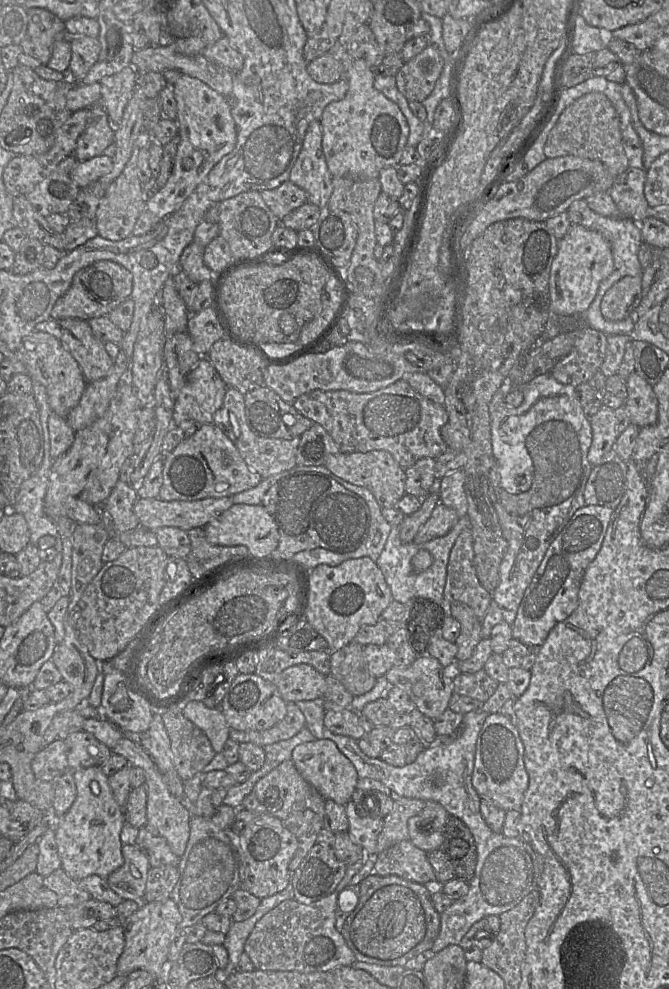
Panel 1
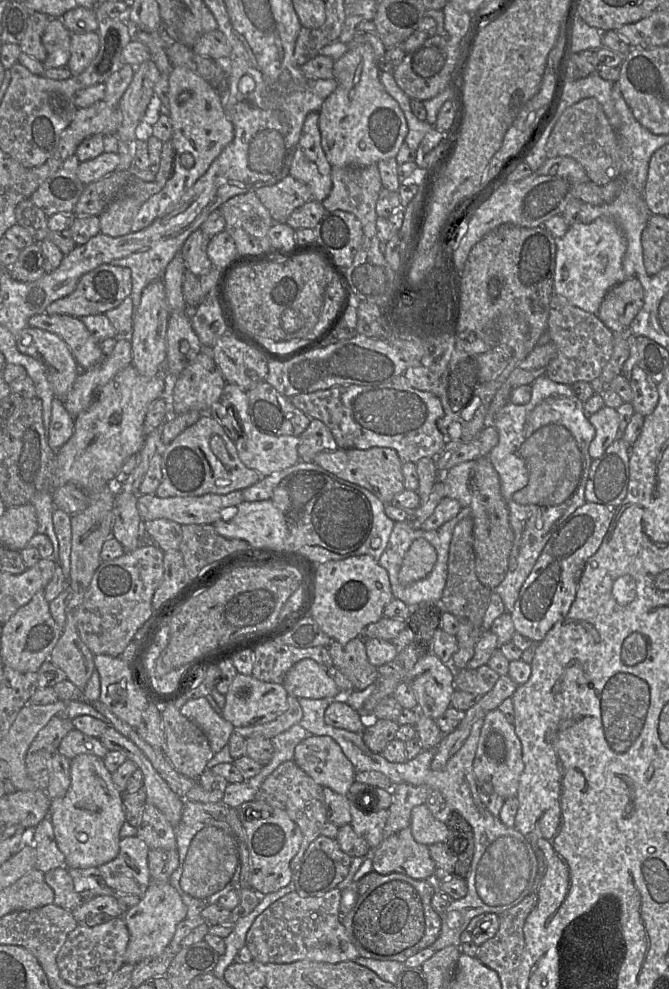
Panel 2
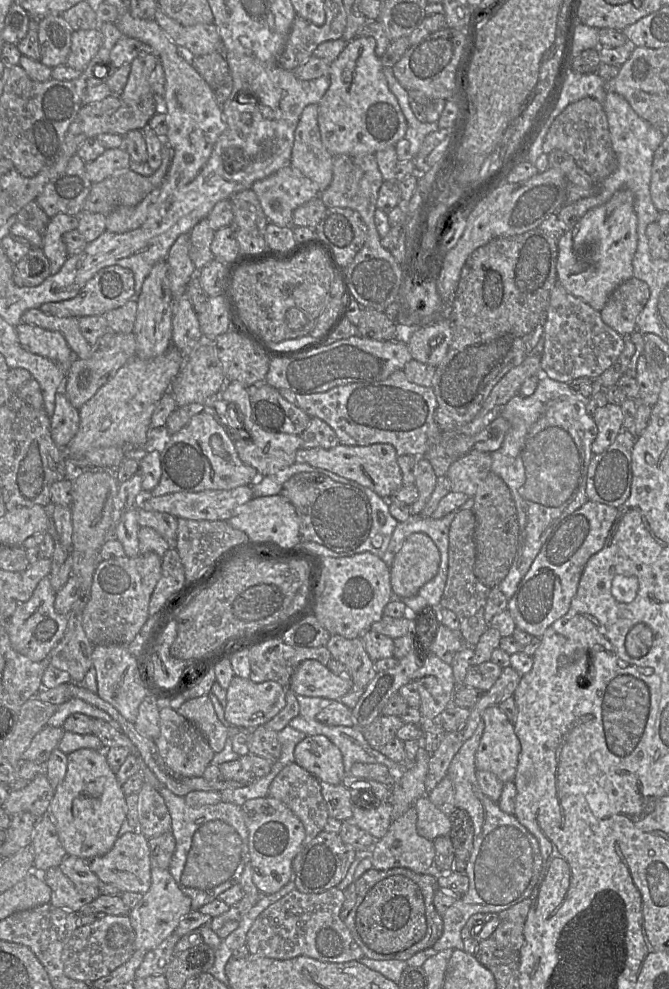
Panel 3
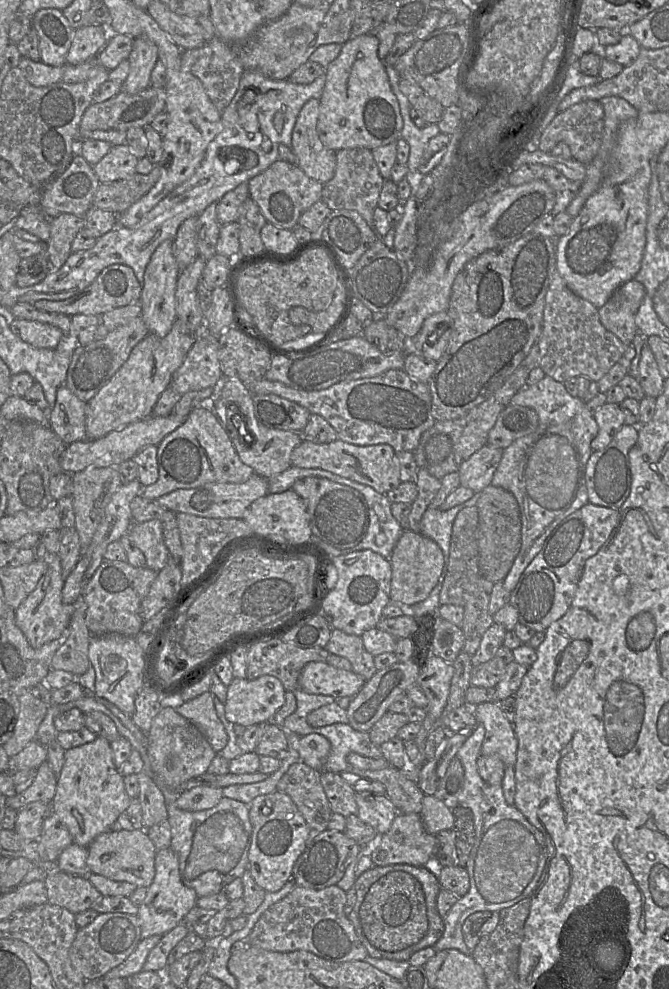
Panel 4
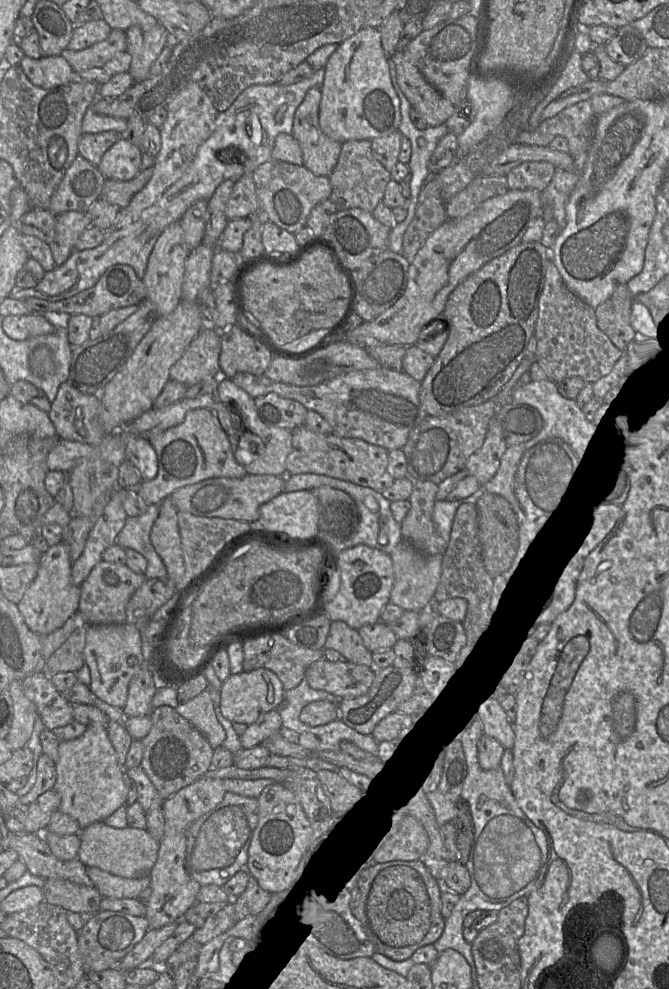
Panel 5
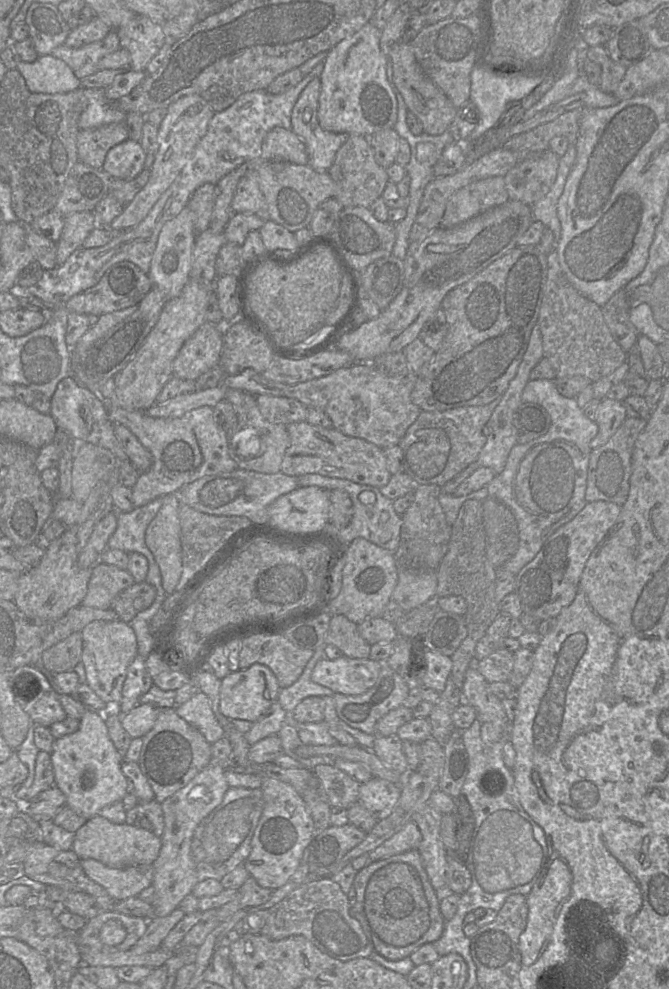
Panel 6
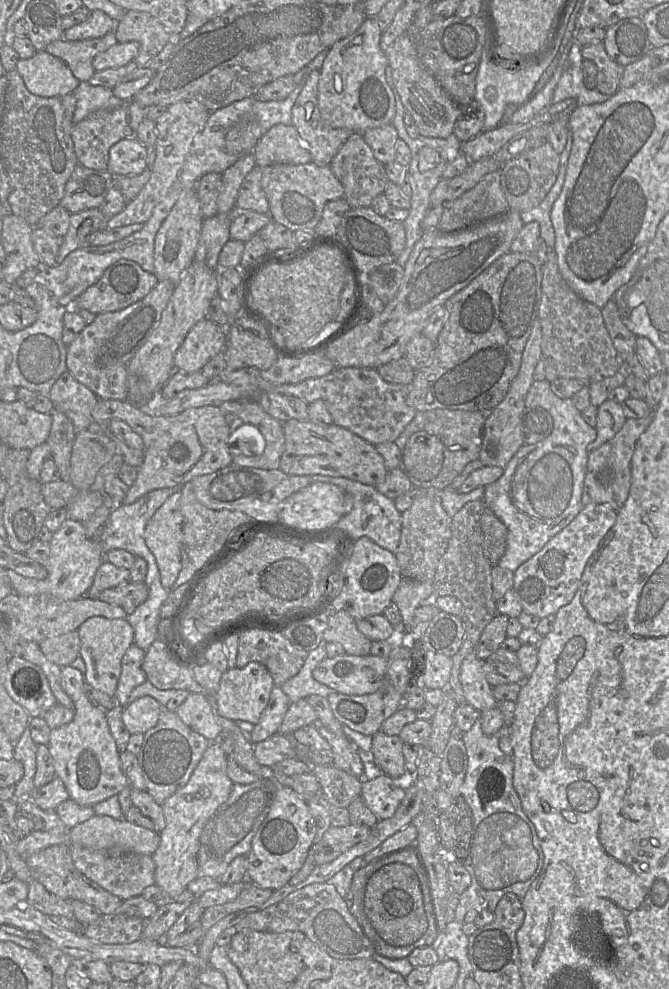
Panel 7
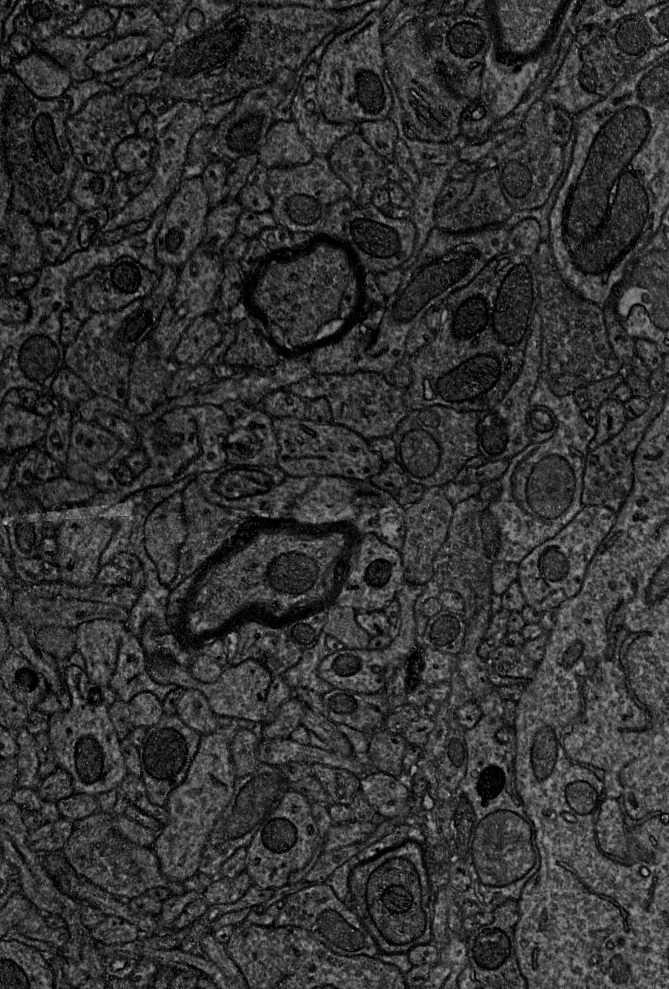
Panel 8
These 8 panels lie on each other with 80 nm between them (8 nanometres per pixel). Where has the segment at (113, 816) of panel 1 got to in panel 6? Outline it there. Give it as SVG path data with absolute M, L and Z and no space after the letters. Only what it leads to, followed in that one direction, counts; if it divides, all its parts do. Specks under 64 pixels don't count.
M88 708L79 721L76 732L54 740L50 755L55 785L66 796L66 805L79 816L89 819L105 806L122 801L128 779L122 773L123 758L108 735L104 714Z

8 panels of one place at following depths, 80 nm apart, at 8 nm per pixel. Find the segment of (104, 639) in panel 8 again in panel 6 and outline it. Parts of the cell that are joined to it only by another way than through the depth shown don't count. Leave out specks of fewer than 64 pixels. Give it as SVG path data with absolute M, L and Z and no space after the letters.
M96 620L82 629L81 661L86 671L86 684L105 702L120 703L127 669L138 655L136 635L132 627L120 620Z

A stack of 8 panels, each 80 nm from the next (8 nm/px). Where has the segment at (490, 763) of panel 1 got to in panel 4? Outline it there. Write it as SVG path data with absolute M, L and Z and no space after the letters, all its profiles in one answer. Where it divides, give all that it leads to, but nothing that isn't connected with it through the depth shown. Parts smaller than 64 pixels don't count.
M483 702L473 707L474 714L485 729L482 755L498 756L505 767L514 767L518 740L513 724L507 719L498 702Z

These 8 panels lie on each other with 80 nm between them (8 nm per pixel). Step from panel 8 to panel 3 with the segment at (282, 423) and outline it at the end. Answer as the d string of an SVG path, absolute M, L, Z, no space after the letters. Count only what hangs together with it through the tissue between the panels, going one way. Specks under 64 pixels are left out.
M376 443L368 446L337 446L324 448L299 449L296 452L297 463L326 469L341 477L355 481L371 489L380 497L387 499L403 486L402 474L397 462L396 449L391 444Z

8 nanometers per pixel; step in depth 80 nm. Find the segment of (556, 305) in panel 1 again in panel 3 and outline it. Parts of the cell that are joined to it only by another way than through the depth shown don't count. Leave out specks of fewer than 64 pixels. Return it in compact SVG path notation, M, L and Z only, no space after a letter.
M628 189L617 191L605 204L589 210L576 225L557 239L556 263L558 282L573 296L600 312L611 293L623 282L633 277L632 261L638 246L637 215L634 211L634 195Z

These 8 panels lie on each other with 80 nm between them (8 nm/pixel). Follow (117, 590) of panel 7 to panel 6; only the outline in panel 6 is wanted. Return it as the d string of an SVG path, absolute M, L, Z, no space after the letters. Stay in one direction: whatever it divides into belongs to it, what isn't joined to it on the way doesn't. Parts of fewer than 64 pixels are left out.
M145 581L134 583L118 593L111 602L118 619L129 623L139 612L149 608L156 596L154 586Z

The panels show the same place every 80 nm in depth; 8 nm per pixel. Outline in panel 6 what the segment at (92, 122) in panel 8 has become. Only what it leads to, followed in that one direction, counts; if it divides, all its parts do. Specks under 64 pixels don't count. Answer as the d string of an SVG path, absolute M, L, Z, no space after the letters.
M125 120L92 129L79 129L76 137L78 159L87 166L102 169L107 152L128 138Z

